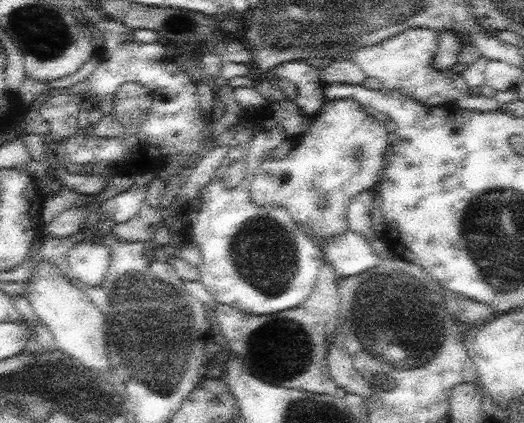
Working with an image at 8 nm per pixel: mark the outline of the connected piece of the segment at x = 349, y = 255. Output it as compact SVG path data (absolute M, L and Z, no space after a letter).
M350 228L345 230L343 234L329 238L322 245L326 260L332 264L340 280L370 270L381 261L372 248L372 240L368 240L361 232L354 232Z

